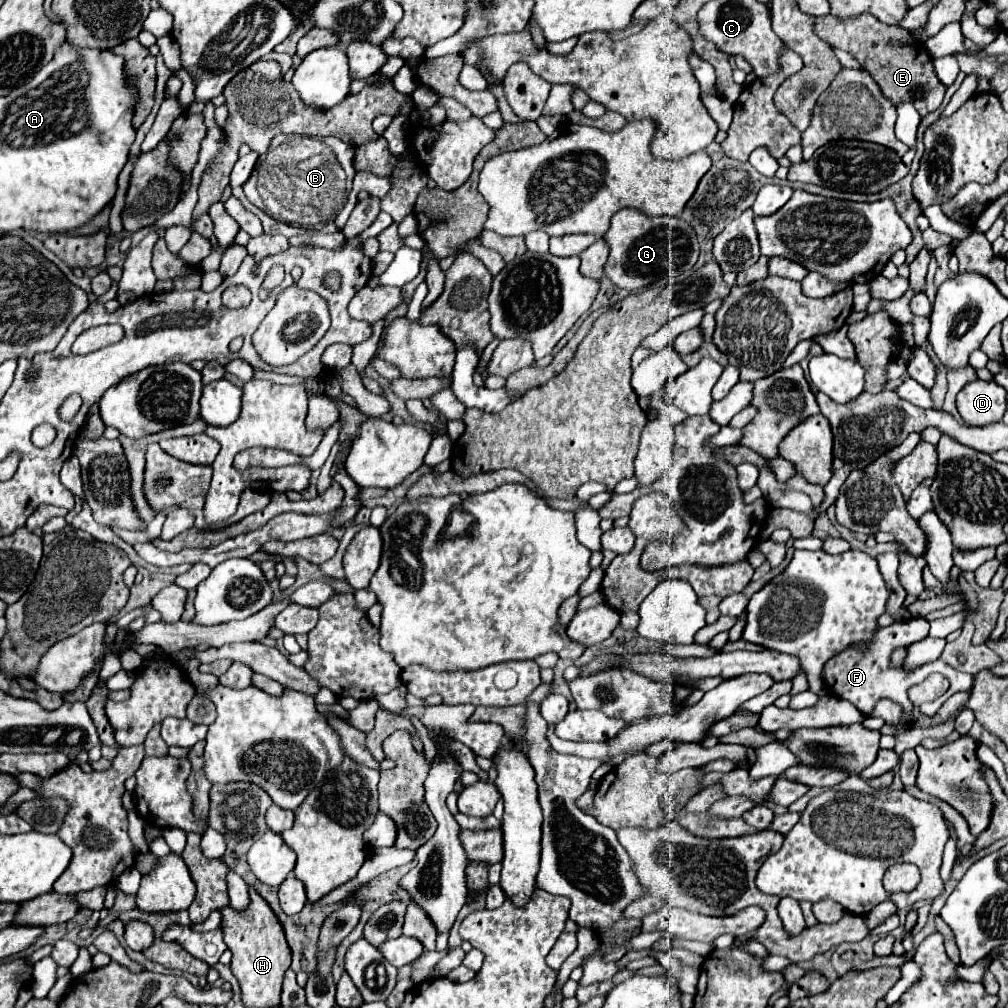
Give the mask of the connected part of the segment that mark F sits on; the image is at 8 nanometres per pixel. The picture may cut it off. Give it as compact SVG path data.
M907 618L907 620L893 622L893 624L887 626L887 628L879 628L877 634L875 634L875 638L873 638L873 642L871 642L871 646L869 646L871 650L861 652L861 650L849 648L849 650L833 656L833 658L823 666L823 670L821 670L821 680L823 680L823 684L827 686L829 694L835 694L837 698L849 700L849 702L851 702L859 712L863 712L865 716L871 716L875 704L877 704L879 700L883 700L883 698L897 702L897 704L901 706L901 710L903 710L903 718L901 718L901 722L895 724L895 726L909 726L909 724L913 722L913 714L911 714L911 712L913 712L913 706L911 706L911 700L907 698L907 690L909 690L913 684L923 682L929 674L939 672L939 674L943 674L945 678L949 678L949 682L951 682L949 690L947 690L941 698L937 698L937 700L933 700L933 702L925 702L925 704L919 706L919 712L921 712L923 716L935 716L937 710L941 708L941 704L943 704L949 696L953 696L955 692L961 692L961 690L971 690L971 686L973 686L973 676L971 676L971 674L965 674L965 672L959 672L959 670L955 670L955 668L951 668L951 666L947 666L943 660L927 662L927 664L923 664L923 666L919 666L919 668L915 668L915 670L911 670L911 672L905 670L903 666L891 666L891 650L895 650L895 648L909 648L911 644L927 638L927 634L929 634L929 622L927 622L925 618Z

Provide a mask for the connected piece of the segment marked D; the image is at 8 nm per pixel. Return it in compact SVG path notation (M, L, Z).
M973 380L957 394L957 410L969 426L989 426L1005 414L1005 388L997 382Z

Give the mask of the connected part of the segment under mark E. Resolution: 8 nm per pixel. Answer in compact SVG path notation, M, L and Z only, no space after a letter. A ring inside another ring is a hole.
M831 14L815 18L815 34L831 44L833 48L841 48L861 64L863 70L867 70L875 82L879 82L879 88L883 90L883 96L897 106L899 102L911 102L921 118L935 112L945 94L945 86L939 82L939 78L933 72L931 56L927 54L925 46L919 42L911 42L909 46L891 46L891 38L909 38L909 30L887 26L879 20L875 20L871 14L859 14L855 18L835 18Z

